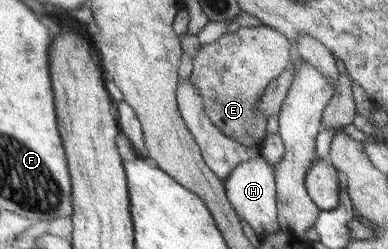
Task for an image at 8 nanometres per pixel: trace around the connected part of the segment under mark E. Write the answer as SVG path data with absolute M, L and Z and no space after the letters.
M266 26L241 27L214 43L202 45L192 59L193 70L188 79L201 91L204 113L224 135L246 147L262 141L267 132L267 119L257 115L256 105L268 83L278 78L292 61L293 47L282 32Z

